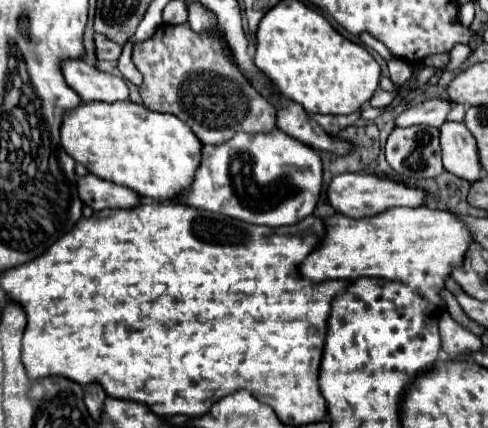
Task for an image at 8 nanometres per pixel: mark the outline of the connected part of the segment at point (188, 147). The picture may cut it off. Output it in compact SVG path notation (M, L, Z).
M131 100L123 102L81 102L65 114L61 144L91 174L127 186L139 196L157 202L173 202L189 182L201 162L201 140L173 114L151 112Z

